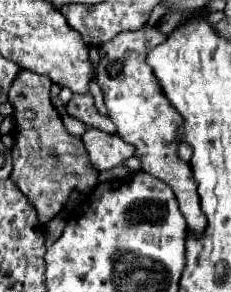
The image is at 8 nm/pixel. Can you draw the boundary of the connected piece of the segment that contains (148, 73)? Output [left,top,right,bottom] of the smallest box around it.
[97,25,207,235]

